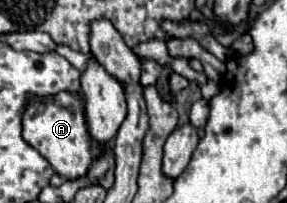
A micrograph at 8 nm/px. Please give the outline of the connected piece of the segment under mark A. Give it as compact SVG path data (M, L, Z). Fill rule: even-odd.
M61 93L61 105L47 99L33 99L23 113L23 139L33 145L55 169L57 175L65 179L81 179L91 167L91 137L85 123L83 99L73 93Z

